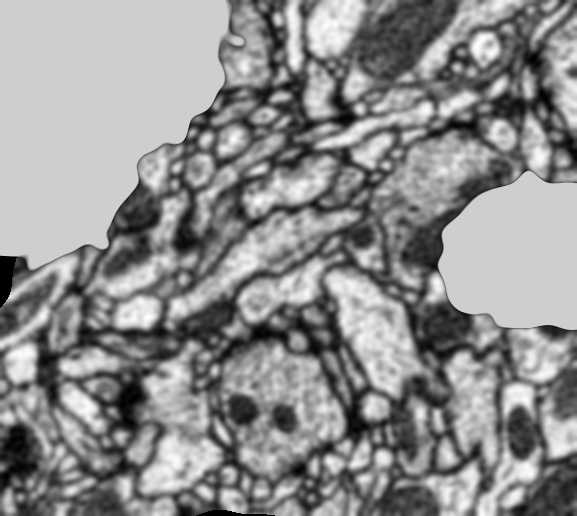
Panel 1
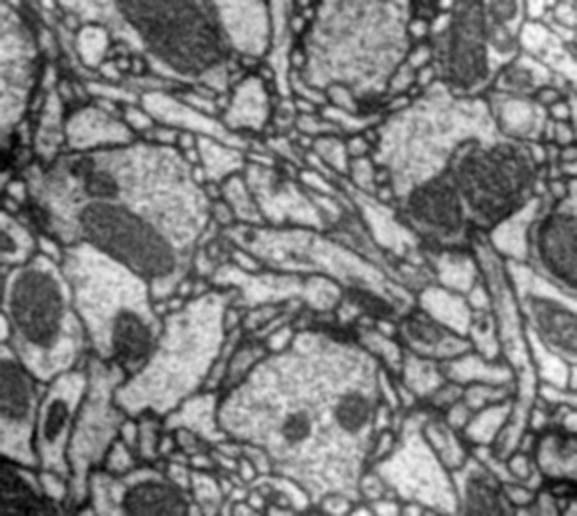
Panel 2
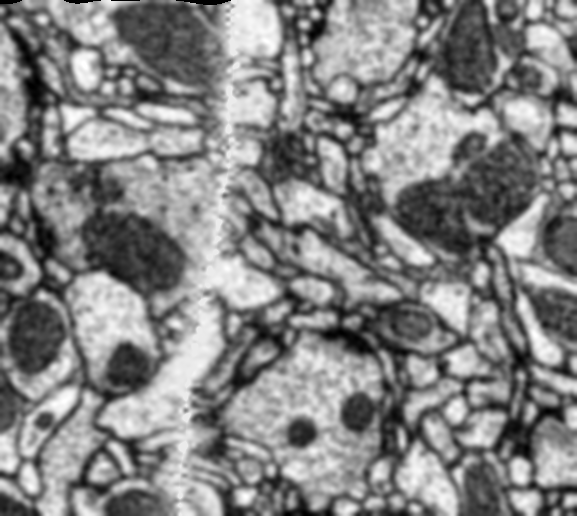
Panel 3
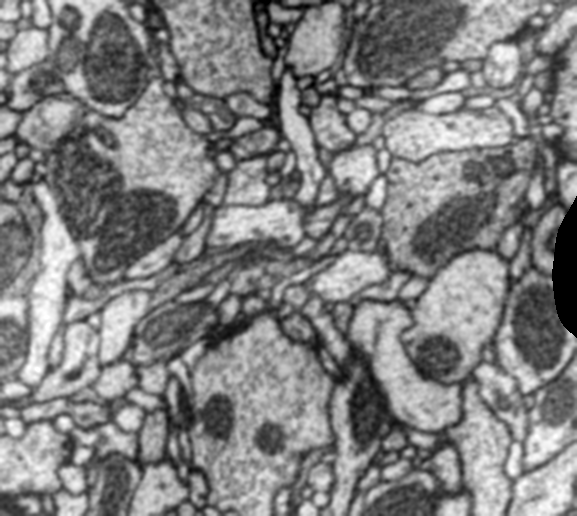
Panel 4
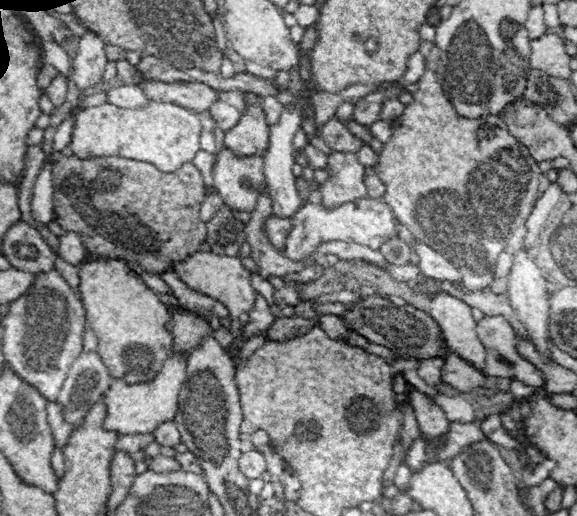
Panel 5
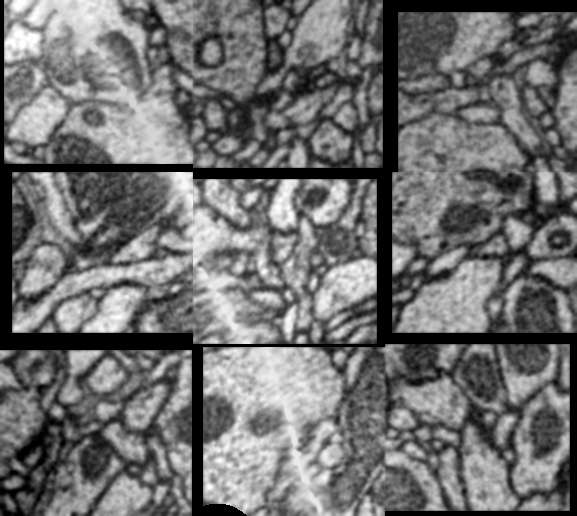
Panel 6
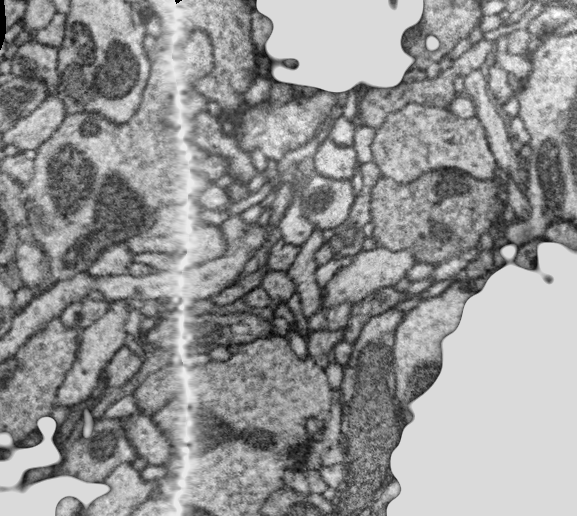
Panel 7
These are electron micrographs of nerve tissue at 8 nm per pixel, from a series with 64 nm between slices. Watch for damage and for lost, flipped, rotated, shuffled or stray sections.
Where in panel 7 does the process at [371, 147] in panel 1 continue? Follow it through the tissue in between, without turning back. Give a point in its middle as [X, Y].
[327, 203]

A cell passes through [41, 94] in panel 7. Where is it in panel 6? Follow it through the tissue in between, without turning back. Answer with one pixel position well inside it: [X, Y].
[13, 85]

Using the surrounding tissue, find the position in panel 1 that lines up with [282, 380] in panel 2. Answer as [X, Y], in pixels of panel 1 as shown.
[292, 376]

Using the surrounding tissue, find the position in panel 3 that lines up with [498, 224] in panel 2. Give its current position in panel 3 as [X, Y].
[500, 221]

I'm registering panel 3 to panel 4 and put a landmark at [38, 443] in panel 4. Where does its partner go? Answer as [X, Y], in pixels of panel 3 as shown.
[557, 435]

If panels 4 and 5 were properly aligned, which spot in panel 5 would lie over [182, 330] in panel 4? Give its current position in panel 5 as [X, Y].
[394, 332]

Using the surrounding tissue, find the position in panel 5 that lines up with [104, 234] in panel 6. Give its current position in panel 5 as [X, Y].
[480, 256]

